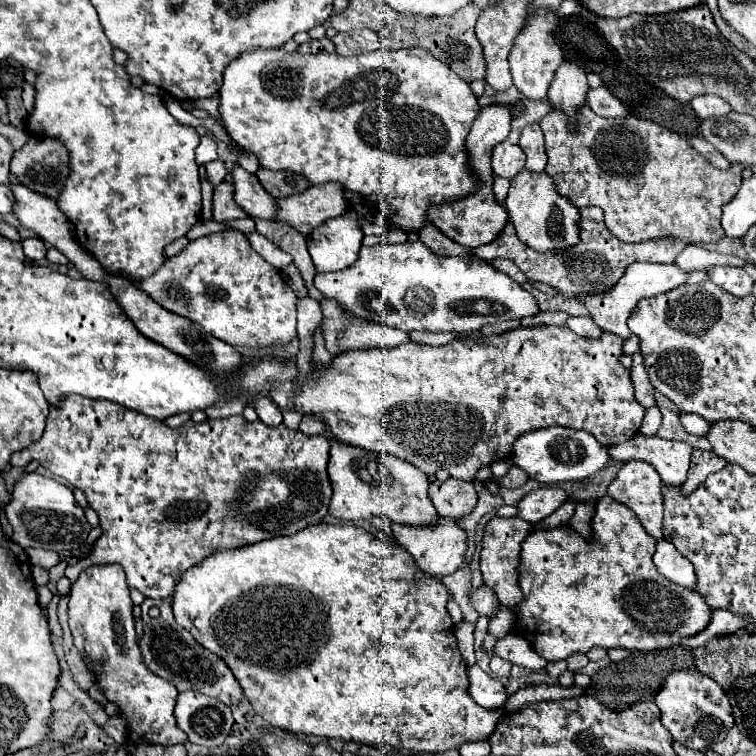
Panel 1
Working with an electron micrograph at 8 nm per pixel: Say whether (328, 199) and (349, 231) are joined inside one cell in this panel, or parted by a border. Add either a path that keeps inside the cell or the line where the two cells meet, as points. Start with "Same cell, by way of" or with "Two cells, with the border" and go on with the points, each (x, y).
Two cells, with the border (307, 238), (316, 227), (329, 221), (331, 218), (338, 218), (341, 214), (346, 214), (353, 206)

